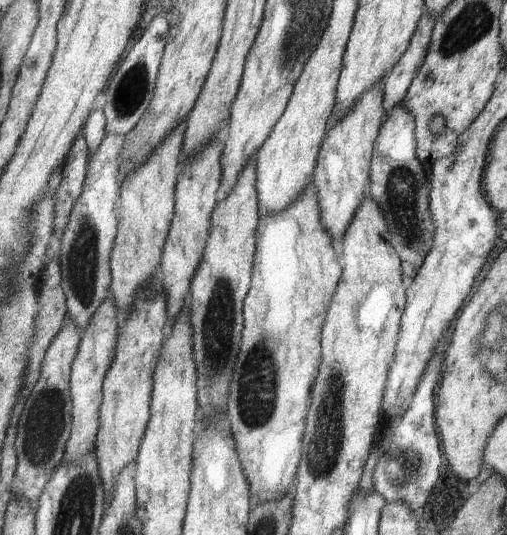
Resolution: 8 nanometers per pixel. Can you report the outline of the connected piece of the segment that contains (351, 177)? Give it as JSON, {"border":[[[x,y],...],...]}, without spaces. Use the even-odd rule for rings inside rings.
{"border":[[[381,79],[381,82],[377,82],[376,86],[363,94],[353,111],[348,112],[328,131],[322,143],[312,180],[320,203],[323,225],[339,248],[343,245],[343,237],[367,195],[372,177],[372,155],[376,139],[379,137],[377,129],[379,125],[383,125],[383,118],[383,79]]]}

